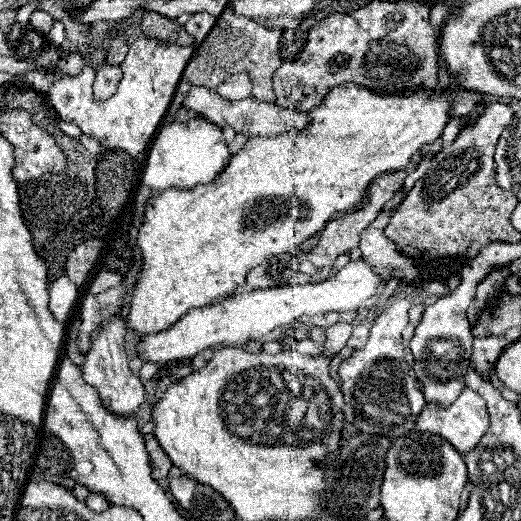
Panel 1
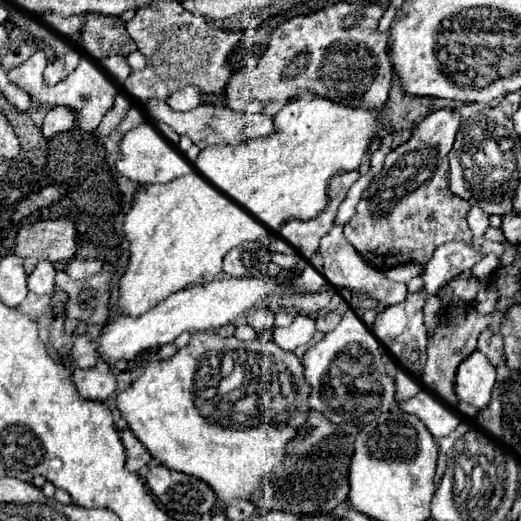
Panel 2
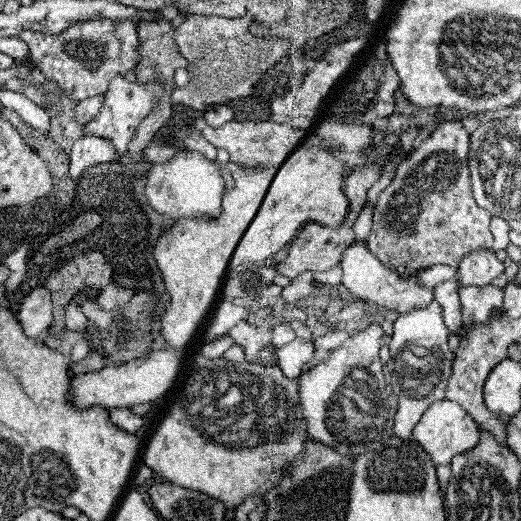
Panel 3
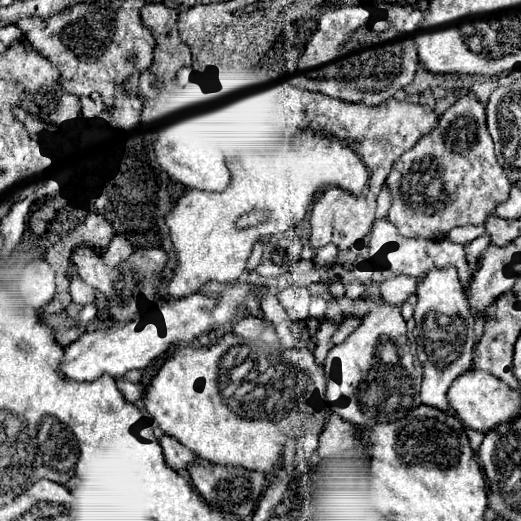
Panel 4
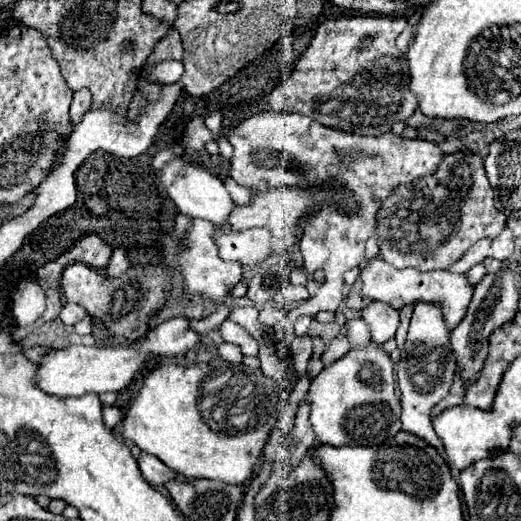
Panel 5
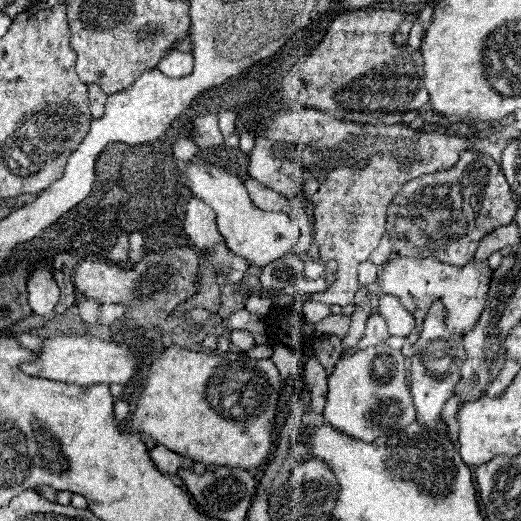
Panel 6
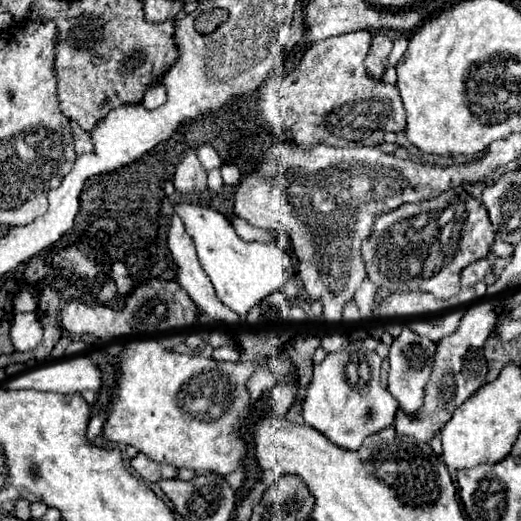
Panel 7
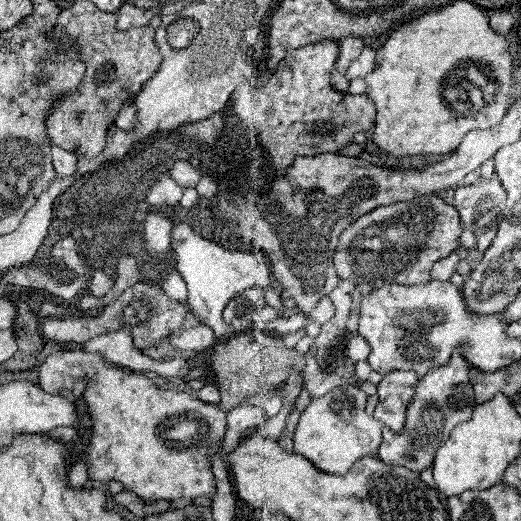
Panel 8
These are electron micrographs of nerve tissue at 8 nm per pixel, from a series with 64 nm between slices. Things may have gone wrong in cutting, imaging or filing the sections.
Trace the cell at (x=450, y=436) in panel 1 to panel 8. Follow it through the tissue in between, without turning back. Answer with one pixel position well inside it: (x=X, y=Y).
(x=475, y=457)

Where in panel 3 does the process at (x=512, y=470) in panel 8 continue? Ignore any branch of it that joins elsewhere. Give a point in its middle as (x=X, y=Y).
(x=483, y=347)

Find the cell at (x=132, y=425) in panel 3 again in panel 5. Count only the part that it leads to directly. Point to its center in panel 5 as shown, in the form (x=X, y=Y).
(x=111, y=415)

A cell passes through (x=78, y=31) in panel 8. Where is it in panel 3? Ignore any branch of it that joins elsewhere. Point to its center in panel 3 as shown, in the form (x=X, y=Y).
(x=84, y=62)

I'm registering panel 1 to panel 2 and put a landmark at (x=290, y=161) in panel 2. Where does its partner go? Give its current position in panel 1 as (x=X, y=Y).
(x=334, y=158)

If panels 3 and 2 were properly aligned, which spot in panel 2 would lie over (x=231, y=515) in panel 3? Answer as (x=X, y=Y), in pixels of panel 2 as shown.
(x=225, y=493)

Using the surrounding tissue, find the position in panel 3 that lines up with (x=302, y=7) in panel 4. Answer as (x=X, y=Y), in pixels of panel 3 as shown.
(x=310, y=32)

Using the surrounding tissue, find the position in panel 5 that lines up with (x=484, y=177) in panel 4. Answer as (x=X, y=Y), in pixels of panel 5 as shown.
(x=479, y=213)

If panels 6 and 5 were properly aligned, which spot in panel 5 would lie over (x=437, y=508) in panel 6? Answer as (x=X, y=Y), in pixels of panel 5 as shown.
(x=424, y=517)

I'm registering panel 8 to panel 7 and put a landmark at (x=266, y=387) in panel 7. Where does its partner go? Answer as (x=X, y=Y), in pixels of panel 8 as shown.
(x=253, y=421)

